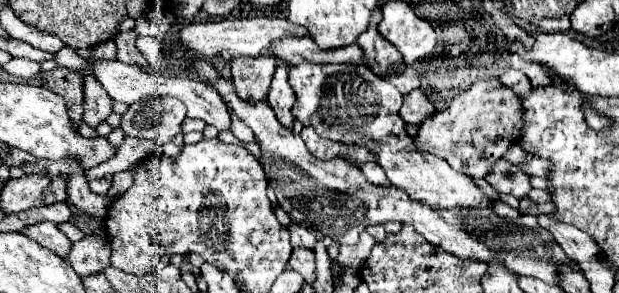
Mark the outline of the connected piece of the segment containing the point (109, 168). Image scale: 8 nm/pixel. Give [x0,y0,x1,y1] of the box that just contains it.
[85,137,163,181]

